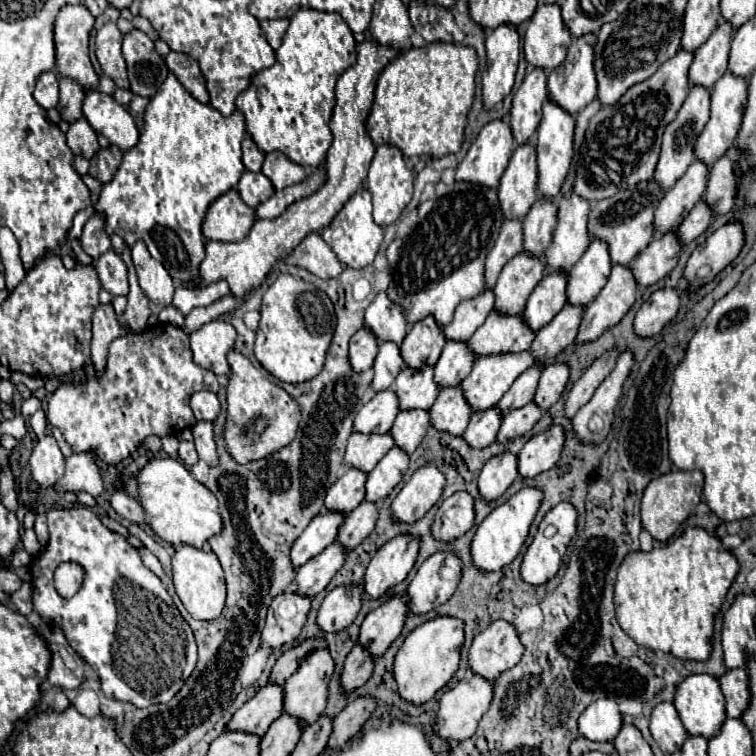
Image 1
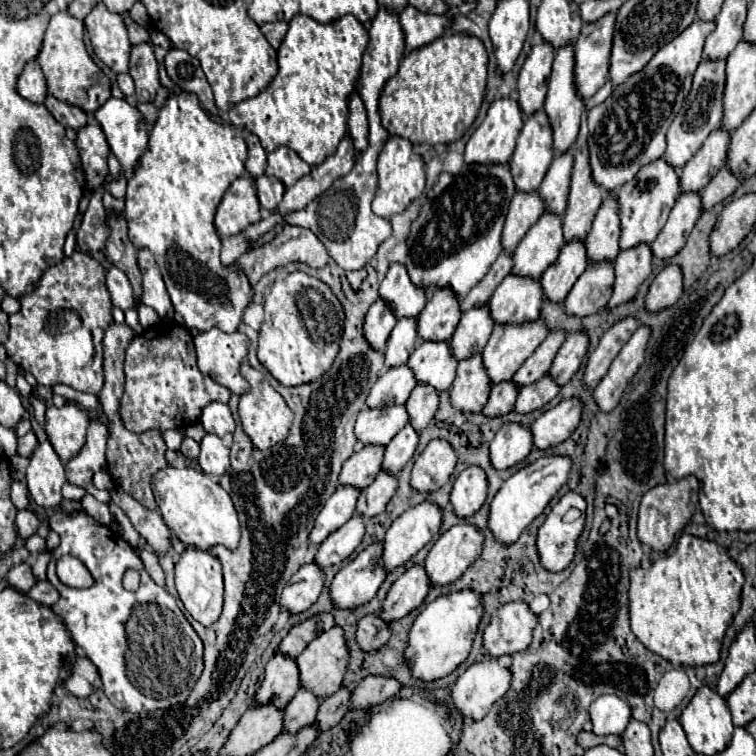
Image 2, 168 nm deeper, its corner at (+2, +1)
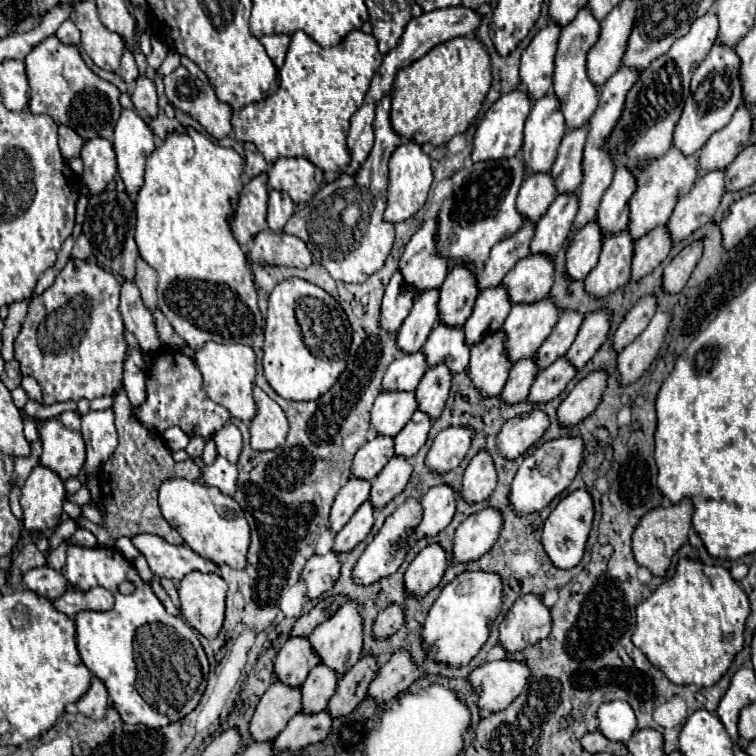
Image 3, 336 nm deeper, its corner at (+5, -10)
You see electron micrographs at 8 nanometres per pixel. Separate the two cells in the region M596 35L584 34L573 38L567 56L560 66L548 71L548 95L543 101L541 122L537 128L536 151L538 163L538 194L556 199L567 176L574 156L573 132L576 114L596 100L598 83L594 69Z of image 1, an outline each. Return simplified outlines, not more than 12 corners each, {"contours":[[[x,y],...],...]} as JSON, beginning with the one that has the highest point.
{"contours":[[[596,35],[573,38],[548,71],[548,95],[569,114],[596,100]],[[551,95],[537,128],[538,194],[556,199],[574,156],[576,115]]]}

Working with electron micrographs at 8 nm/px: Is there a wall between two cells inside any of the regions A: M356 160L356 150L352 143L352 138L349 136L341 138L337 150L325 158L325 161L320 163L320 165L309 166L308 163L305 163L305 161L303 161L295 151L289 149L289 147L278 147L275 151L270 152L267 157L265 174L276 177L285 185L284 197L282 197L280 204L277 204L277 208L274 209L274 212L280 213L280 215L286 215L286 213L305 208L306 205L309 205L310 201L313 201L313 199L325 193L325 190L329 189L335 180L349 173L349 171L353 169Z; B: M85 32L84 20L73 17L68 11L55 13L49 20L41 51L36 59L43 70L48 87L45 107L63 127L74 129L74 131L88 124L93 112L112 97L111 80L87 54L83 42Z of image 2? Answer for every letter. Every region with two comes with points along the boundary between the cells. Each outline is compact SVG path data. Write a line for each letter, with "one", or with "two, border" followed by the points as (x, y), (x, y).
A: two, border (312, 166), (299, 180), (285, 188)
B: two, border (48, 94), (50, 93), (58, 99), (74, 104), (89, 116)

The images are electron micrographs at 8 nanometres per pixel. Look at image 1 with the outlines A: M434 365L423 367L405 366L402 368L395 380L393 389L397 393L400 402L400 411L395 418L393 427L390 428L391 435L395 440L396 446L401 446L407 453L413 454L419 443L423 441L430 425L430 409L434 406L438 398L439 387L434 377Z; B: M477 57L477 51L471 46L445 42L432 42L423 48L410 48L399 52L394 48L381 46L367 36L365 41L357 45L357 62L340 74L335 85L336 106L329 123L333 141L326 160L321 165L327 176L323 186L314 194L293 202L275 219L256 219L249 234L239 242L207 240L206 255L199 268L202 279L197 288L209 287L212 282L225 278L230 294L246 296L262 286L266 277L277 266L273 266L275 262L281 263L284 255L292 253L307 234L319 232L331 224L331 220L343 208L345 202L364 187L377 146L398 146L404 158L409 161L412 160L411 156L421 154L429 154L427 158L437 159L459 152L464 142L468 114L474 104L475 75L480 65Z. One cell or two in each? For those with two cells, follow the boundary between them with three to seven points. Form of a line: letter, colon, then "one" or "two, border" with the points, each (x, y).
A: two, border (400, 410), (415, 407), (429, 410)
B: two, border (400, 52), (379, 73), (374, 87), (373, 101), (366, 119), (365, 129), (376, 146)

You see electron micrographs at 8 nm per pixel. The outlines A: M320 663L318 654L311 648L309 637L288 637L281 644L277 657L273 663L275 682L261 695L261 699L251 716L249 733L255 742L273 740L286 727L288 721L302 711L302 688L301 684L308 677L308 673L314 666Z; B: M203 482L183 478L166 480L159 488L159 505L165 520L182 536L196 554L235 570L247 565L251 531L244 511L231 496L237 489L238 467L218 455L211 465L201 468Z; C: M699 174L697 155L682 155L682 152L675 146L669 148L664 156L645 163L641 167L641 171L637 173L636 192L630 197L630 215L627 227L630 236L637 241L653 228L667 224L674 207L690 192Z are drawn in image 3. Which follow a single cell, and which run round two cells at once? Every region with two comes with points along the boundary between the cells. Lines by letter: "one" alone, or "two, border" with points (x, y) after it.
A: two, border (275, 679), (280, 679), (291, 686), (300, 686)
B: two, border (202, 482), (217, 487), (230, 497)
C: one

